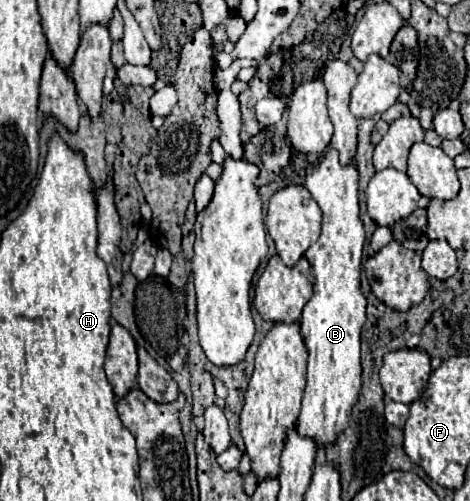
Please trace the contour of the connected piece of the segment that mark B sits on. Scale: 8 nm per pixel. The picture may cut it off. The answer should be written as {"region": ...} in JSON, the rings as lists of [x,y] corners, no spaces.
{"region":[[[326,147],[314,157],[304,185],[320,205],[324,221],[316,245],[310,245],[306,251],[306,259],[312,265],[314,293],[300,317],[308,347],[308,373],[296,425],[300,435],[312,437],[318,447],[326,447],[346,429],[350,409],[360,391],[360,329],[366,321],[366,297],[360,291],[360,261],[366,233],[358,211],[358,169],[354,163],[342,165],[334,147]]]}

